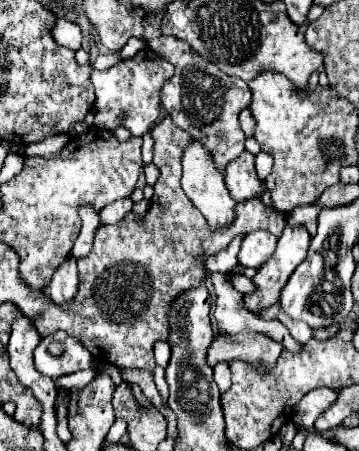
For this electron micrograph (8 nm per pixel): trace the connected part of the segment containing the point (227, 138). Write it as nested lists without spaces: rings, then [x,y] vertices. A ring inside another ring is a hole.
[[[158,36],[148,40],[148,46],[164,60],[176,66],[176,74],[162,88],[162,106],[168,110],[176,126],[188,130],[212,154],[218,170],[226,170],[232,158],[244,152],[246,136],[238,124],[238,114],[248,108],[252,92],[240,78],[224,74],[218,66],[198,56],[186,42],[172,36]]]

